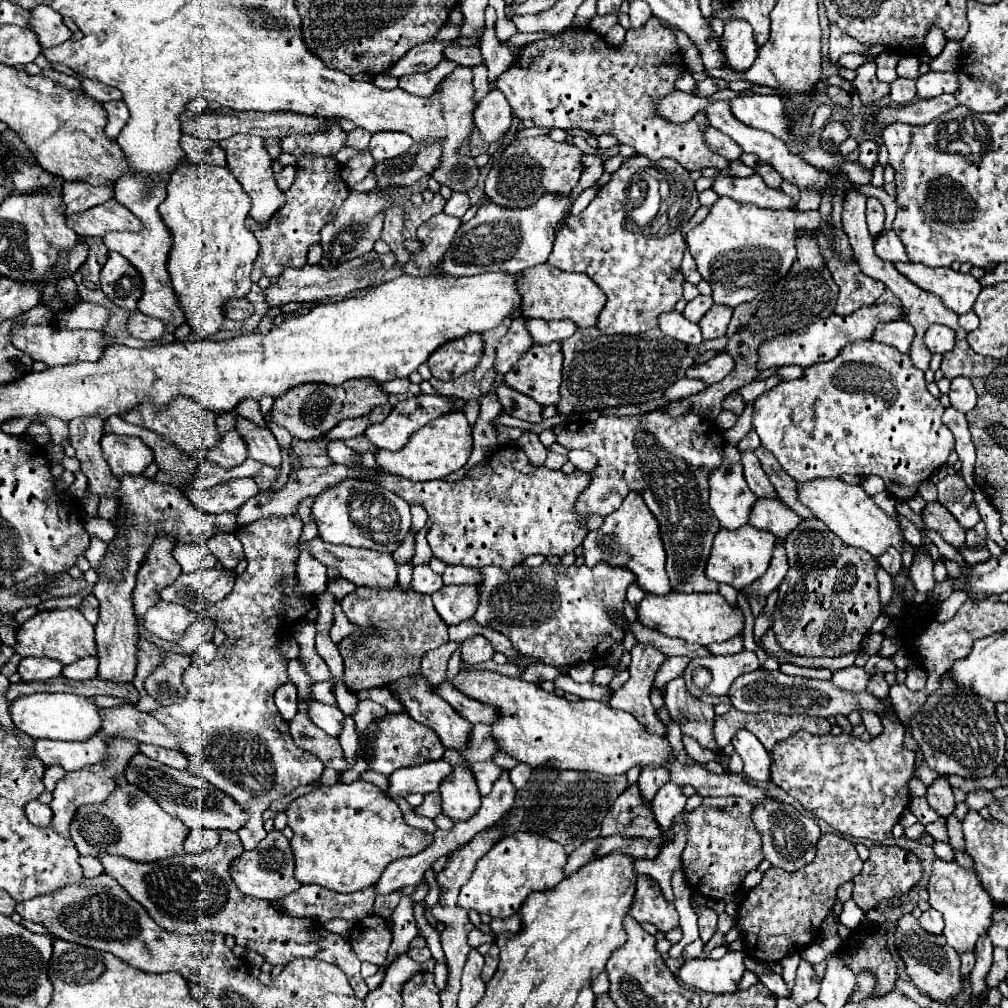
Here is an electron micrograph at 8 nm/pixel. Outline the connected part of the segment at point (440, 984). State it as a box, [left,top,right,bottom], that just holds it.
[434,962,448,992]

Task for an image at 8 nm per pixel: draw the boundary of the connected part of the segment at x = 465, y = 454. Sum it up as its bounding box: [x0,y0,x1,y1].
[378,410,472,482]

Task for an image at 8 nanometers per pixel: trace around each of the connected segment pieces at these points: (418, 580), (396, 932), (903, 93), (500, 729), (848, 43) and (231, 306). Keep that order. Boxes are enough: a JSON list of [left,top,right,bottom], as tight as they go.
[[412,566,444,594],[390,896,418,962],[890,78,916,106],[452,670,768,806],[830,22,884,71],[226,298,254,320]]

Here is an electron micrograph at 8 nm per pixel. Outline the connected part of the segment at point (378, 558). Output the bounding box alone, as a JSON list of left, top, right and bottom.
[304,538,396,590]

